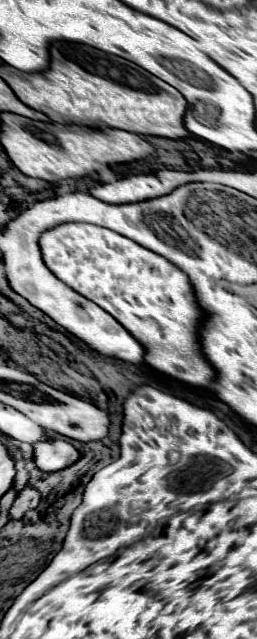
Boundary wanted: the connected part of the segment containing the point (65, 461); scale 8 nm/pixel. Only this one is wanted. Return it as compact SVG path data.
M53 437L53 441L37 441L37 445L31 447L35 451L33 453L35 465L47 473L59 471L79 459L79 451L63 437Z

